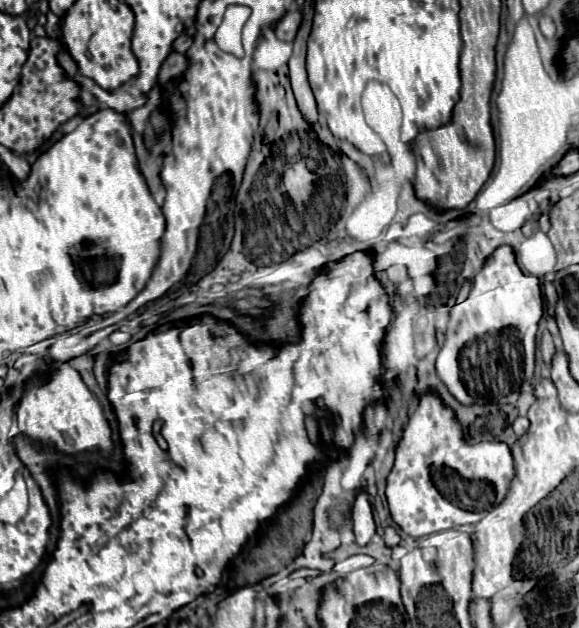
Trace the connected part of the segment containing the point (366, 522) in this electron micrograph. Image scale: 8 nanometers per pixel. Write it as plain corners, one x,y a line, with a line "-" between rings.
360,492
354,498
354,504
352,504
352,528
354,528
356,542
360,546
366,546
372,540
372,536
376,534
376,524
374,524
374,518
372,518
372,508
370,508
366,492

